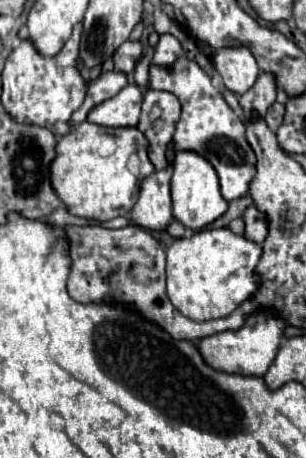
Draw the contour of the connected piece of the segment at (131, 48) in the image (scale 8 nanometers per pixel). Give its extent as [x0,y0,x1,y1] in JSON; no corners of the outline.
[114,42,142,74]

